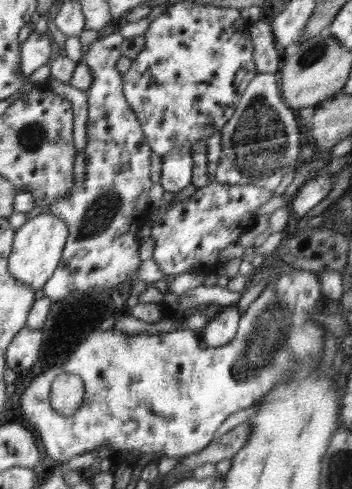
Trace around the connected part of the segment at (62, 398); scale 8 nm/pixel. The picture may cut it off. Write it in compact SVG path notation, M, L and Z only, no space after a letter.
M59 374L52 383L49 401L56 412L74 414L82 404L83 380L77 374Z

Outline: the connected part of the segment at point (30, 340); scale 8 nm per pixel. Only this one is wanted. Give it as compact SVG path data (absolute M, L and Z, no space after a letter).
M25 327L18 332L9 346L9 352L6 353L6 362L9 363L10 370L22 372L30 368L40 356L40 346L42 346L40 329Z

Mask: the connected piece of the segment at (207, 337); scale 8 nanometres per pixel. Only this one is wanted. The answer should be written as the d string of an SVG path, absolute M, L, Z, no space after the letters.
M236 304L220 308L218 314L199 332L202 345L220 347L230 342L237 333L240 315Z

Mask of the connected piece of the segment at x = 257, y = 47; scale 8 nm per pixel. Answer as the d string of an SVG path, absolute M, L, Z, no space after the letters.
M258 21L252 24L250 34L254 42L254 64L258 73L269 77L278 74L282 66L282 56L275 47L270 23Z

